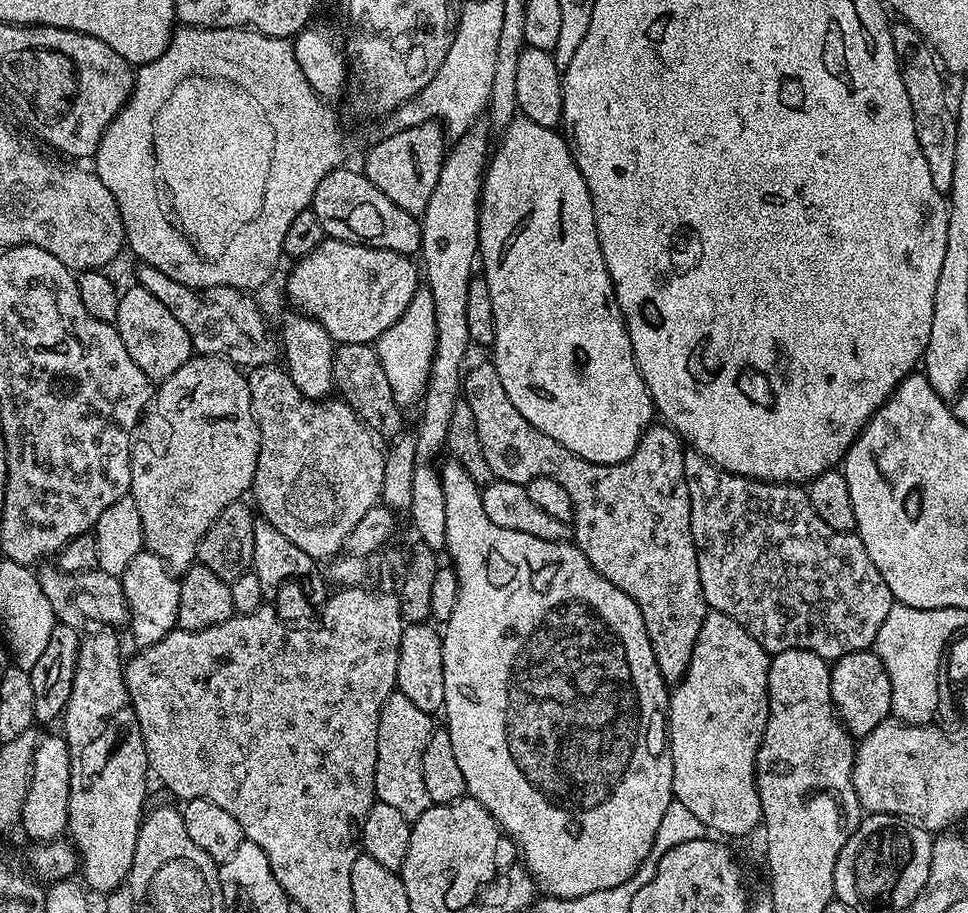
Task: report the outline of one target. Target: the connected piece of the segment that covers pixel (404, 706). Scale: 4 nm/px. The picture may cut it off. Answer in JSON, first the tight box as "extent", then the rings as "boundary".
{"extent":[376,690,434,821],"boundary":[[[393,690],[390,698],[386,698],[386,702],[382,706],[382,714],[378,718],[378,758],[376,759],[376,799],[379,803],[386,806],[394,806],[394,810],[398,810],[398,814],[405,816],[408,821],[417,820],[422,814],[426,814],[426,810],[432,807],[432,799],[430,794],[426,794],[426,782],[422,782],[422,754],[426,750],[426,742],[430,742],[434,731],[432,725],[433,717],[429,713],[418,710],[418,706],[414,706],[414,702],[410,702],[410,698],[406,698],[406,694],[402,694],[398,690]]]}

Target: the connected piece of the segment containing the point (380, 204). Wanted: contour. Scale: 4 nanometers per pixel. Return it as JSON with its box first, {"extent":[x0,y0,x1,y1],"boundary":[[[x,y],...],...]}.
{"extent":[310,166,420,257],"boundary":[[[348,166],[328,172],[314,190],[310,211],[318,214],[325,237],[334,240],[348,240],[351,244],[365,244],[371,248],[385,248],[411,257],[420,252],[420,223],[402,206],[394,206],[374,182],[367,180],[363,171],[351,172]]]}

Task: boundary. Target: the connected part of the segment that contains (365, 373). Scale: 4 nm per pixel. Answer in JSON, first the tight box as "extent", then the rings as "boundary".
{"extent":[332,344,401,430],"boundary":[[[342,344],[334,354],[334,378],[332,379],[335,391],[339,399],[354,410],[361,424],[367,424],[373,430],[379,428],[401,427],[401,405],[394,402],[394,393],[390,390],[390,382],[382,371],[378,362],[378,354],[372,344]]]}

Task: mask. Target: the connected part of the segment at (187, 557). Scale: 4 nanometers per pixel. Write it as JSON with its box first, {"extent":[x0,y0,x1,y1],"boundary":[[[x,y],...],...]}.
{"extent":[130,354,260,574],"boundary":[[[196,354],[178,366],[170,378],[159,381],[150,411],[132,437],[130,494],[138,502],[145,549],[158,554],[176,574],[183,574],[197,563],[200,539],[214,526],[214,518],[251,489],[259,449],[260,431],[250,402],[248,378],[237,365],[222,356]]]}

